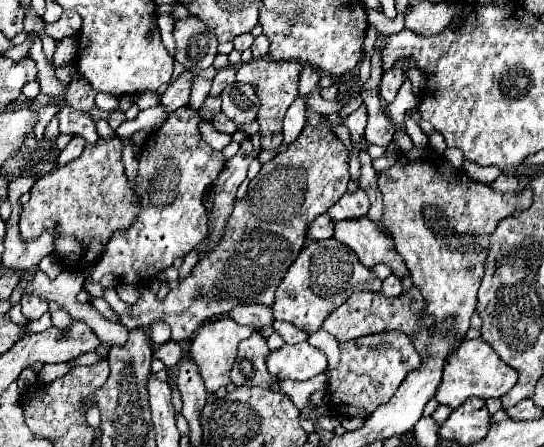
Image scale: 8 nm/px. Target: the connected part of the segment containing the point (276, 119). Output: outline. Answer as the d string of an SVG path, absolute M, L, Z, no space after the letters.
M268 58L252 60L248 64L240 64L240 68L238 68L238 80L252 84L256 88L258 98L260 98L258 122L260 122L260 146L262 146L262 150L280 152L282 120L284 120L284 114L286 114L288 106L292 104L292 100L298 94L298 74L300 74L300 70L302 70L302 64L298 64L294 60L274 62L274 60L268 60Z

